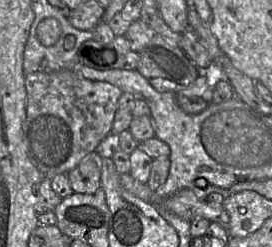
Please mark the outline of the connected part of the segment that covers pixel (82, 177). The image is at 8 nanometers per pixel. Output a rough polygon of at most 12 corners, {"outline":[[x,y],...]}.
{"outline":[[86,155],[66,175],[74,192],[101,187],[102,156]]}

